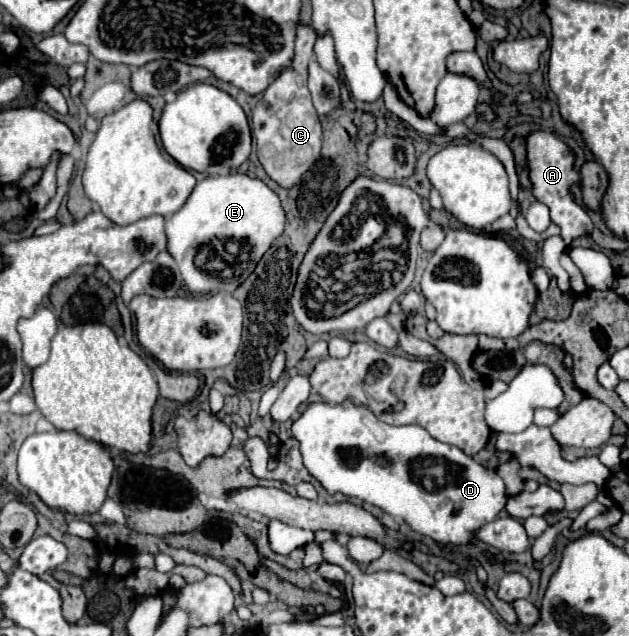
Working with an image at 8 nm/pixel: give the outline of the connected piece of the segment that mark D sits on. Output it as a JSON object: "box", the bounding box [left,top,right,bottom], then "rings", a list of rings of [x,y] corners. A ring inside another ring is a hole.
{"box":[292,401,508,545],"rings":[[[350,401],[340,403],[340,405],[332,405],[332,403],[314,403],[314,405],[310,405],[310,407],[304,411],[304,415],[302,415],[300,419],[296,419],[296,423],[292,425],[292,435],[300,441],[300,451],[302,451],[306,469],[322,483],[322,487],[324,487],[328,493],[342,493],[342,495],[356,497],[356,499],[360,499],[360,501],[372,503],[372,505],[384,509],[388,515],[404,519],[416,533],[426,535],[426,537],[432,537],[432,539],[438,541],[438,543],[454,543],[454,545],[466,543],[466,541],[472,537],[472,533],[474,533],[476,529],[480,529],[484,523],[494,521],[494,519],[498,517],[498,513],[505,508],[508,498],[505,484],[504,481],[498,477],[495,470],[482,467],[482,465],[476,463],[472,457],[468,457],[462,449],[434,439],[434,437],[432,437],[424,427],[420,427],[420,425],[402,425],[402,427],[388,425],[388,423],[376,419],[372,411],[368,411],[368,409],[364,409],[364,407],[356,407],[356,405],[352,405]]]}

